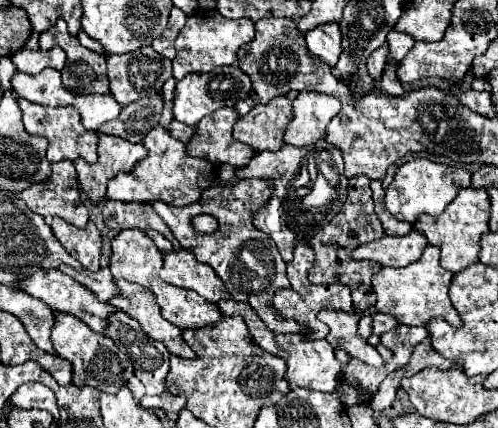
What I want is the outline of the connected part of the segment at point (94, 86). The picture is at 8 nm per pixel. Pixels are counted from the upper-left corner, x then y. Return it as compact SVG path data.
M57 20L57 24L39 36L41 48L61 46L67 54L67 64L61 70L63 86L75 94L109 94L107 80L107 60L103 54L87 50L79 40L69 34L67 24Z

